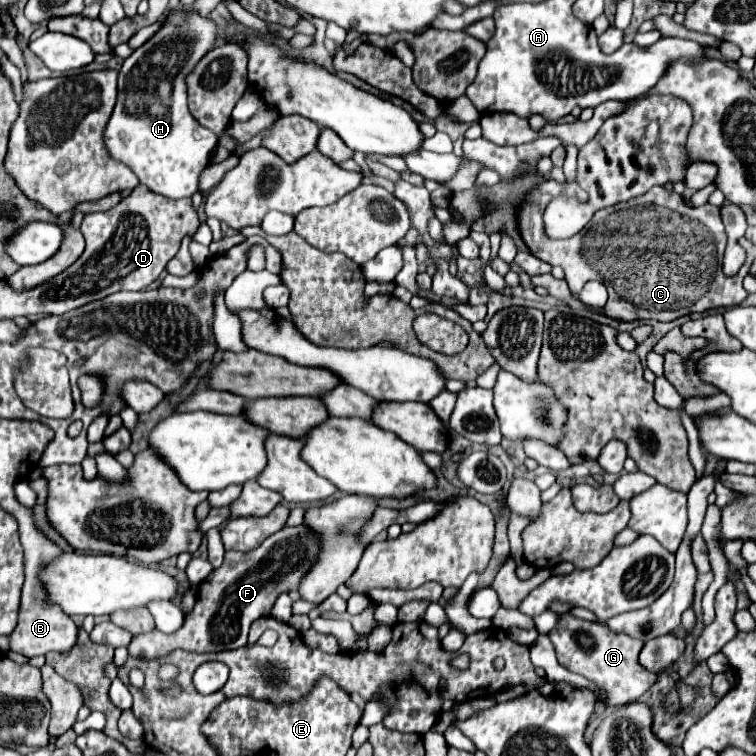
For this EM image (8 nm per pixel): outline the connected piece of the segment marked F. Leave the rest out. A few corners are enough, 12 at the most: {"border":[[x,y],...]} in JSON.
{"border":[[308,527],[226,551],[182,629],[128,651],[212,653],[248,643],[254,619],[296,591],[318,555]]}

